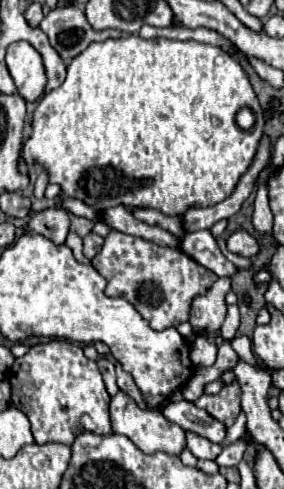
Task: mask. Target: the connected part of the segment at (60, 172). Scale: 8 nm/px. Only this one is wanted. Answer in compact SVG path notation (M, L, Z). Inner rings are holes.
M126 35L120 39L106 39L102 43L90 43L76 59L72 59L72 63L68 65L66 81L58 89L46 93L34 111L32 135L24 143L24 159L28 163L44 165L48 169L50 183L58 183L62 187L60 191L62 195L80 199L90 207L98 207L98 209L116 207L116 205L150 207L150 209L162 211L164 215L175 216L183 214L190 207L210 207L226 199L236 189L236 183L244 175L244 171L248 171L248 167L252 165L262 133L264 133L262 107L252 91L252 85L240 61L232 57L228 51L224 51L222 47L214 47L214 45L206 45L198 41L174 41L174 39L164 39L164 37L146 41L138 35ZM242 107L252 107L254 111L256 125L250 131L244 131L236 125L236 113Z

